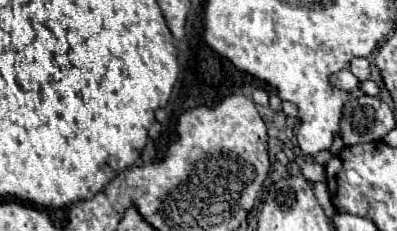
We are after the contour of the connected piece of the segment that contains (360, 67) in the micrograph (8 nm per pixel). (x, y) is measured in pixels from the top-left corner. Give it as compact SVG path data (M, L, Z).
M354 57L354 59L350 61L350 71L352 71L360 81L370 79L370 65L368 65L368 61L366 61L364 57Z

